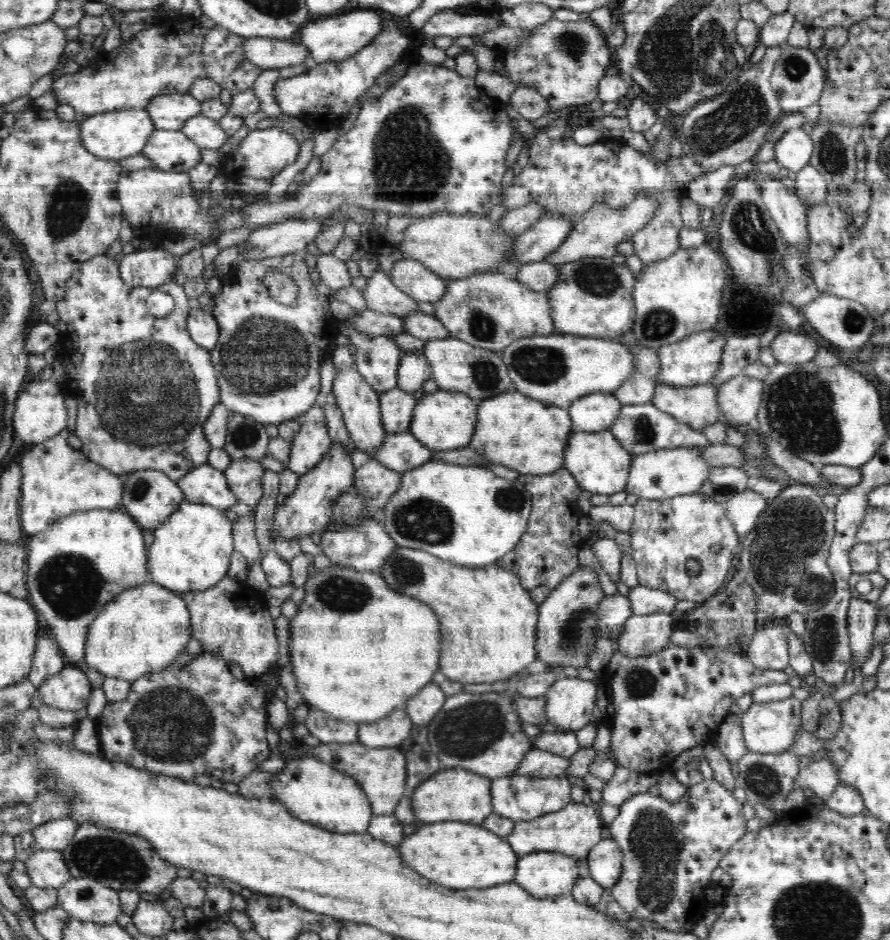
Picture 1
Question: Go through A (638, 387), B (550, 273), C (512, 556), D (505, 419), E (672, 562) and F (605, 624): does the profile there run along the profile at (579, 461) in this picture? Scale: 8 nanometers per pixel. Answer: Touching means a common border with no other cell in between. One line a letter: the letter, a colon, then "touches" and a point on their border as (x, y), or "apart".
A: apart
B: apart
C: touches (572, 476)
D: touches (565, 447)
E: apart
F: apart

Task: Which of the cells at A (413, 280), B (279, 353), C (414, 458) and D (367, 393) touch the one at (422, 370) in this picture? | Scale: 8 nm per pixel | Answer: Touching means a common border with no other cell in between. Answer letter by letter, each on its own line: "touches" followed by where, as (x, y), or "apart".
A: apart
B: apart
C: apart
D: apart

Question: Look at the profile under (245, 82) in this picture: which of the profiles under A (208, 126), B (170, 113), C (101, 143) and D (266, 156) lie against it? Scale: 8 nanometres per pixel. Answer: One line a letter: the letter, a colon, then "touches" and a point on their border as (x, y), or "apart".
A: apart
B: touches (164, 94)
C: touches (115, 110)
D: apart

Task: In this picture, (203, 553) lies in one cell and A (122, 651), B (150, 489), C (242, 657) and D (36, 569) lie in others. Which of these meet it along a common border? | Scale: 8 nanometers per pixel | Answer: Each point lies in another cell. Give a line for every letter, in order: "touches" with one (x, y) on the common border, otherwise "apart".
A: touches (162, 585)
B: touches (170, 514)
C: touches (199, 590)
D: touches (146, 559)

